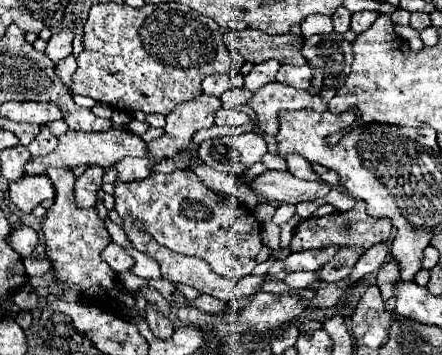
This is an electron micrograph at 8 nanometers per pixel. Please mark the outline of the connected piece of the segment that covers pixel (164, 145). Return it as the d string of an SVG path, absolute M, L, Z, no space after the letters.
M199 94L195 100L177 104L167 114L167 126L163 136L149 142L149 146L153 148L151 154L163 160L185 150L191 144L195 132L213 126L213 118L219 108L221 100L207 94Z

